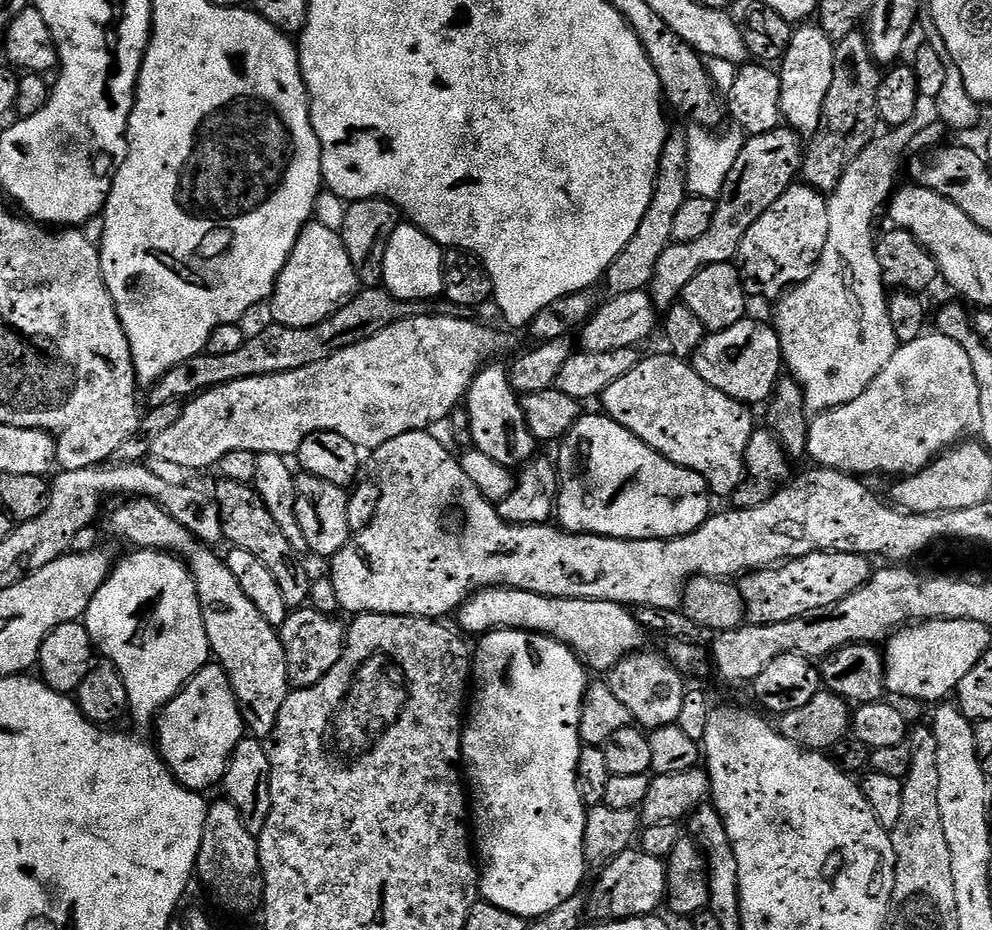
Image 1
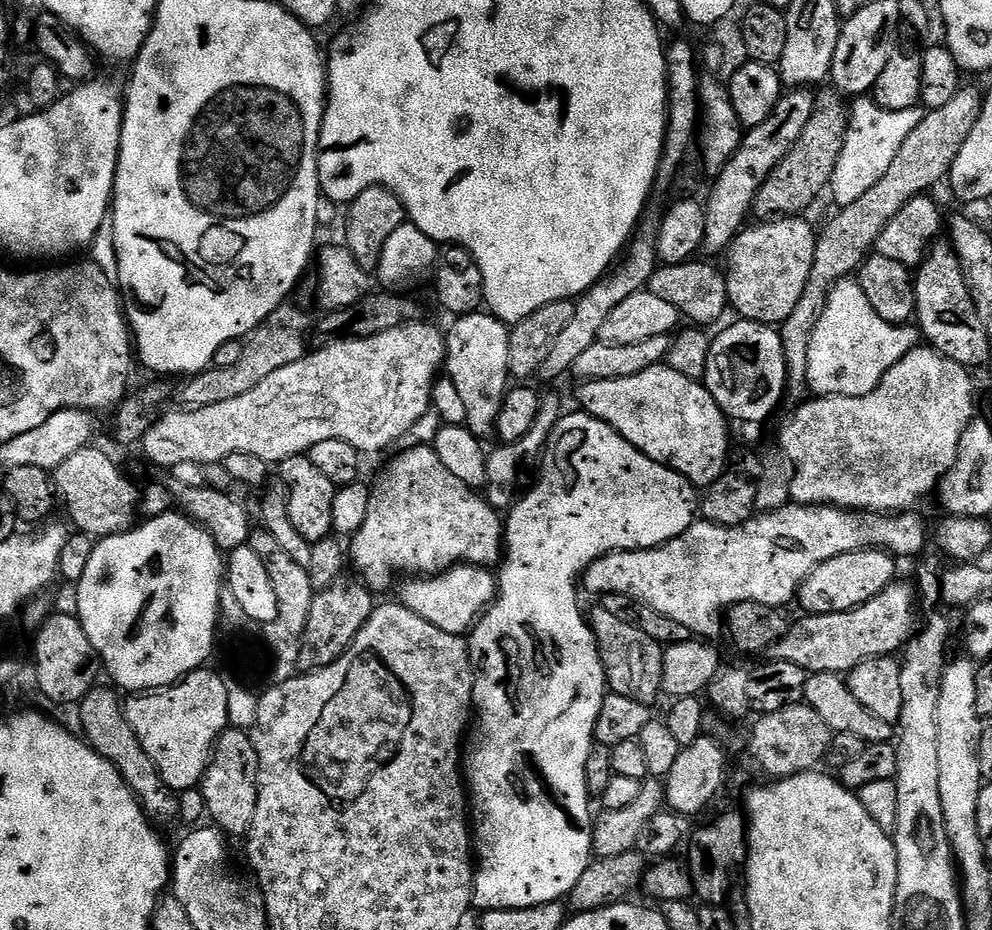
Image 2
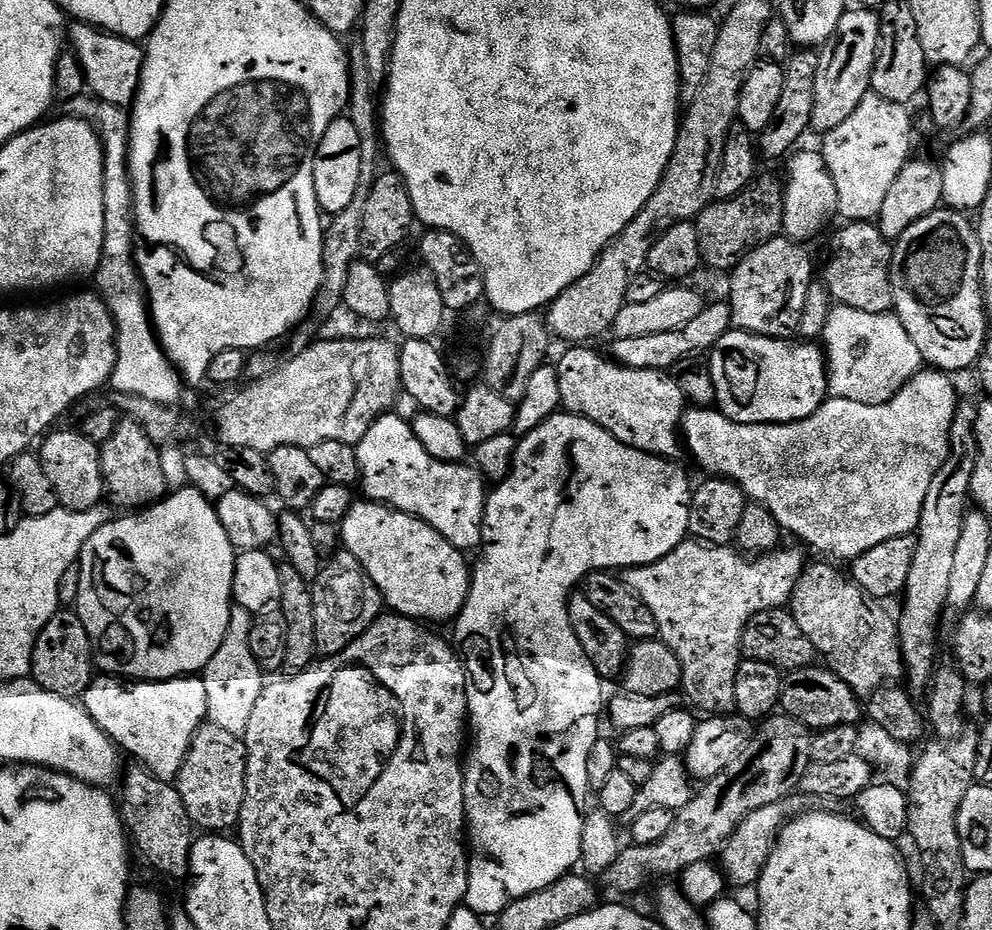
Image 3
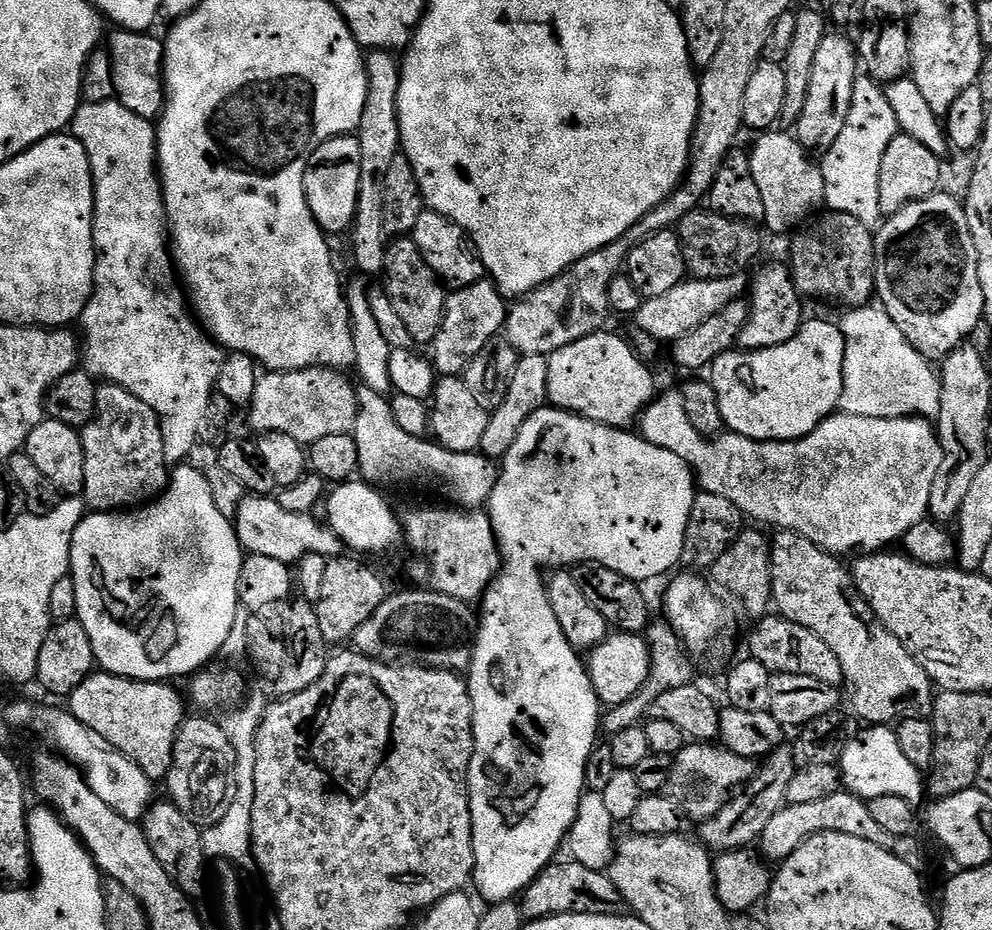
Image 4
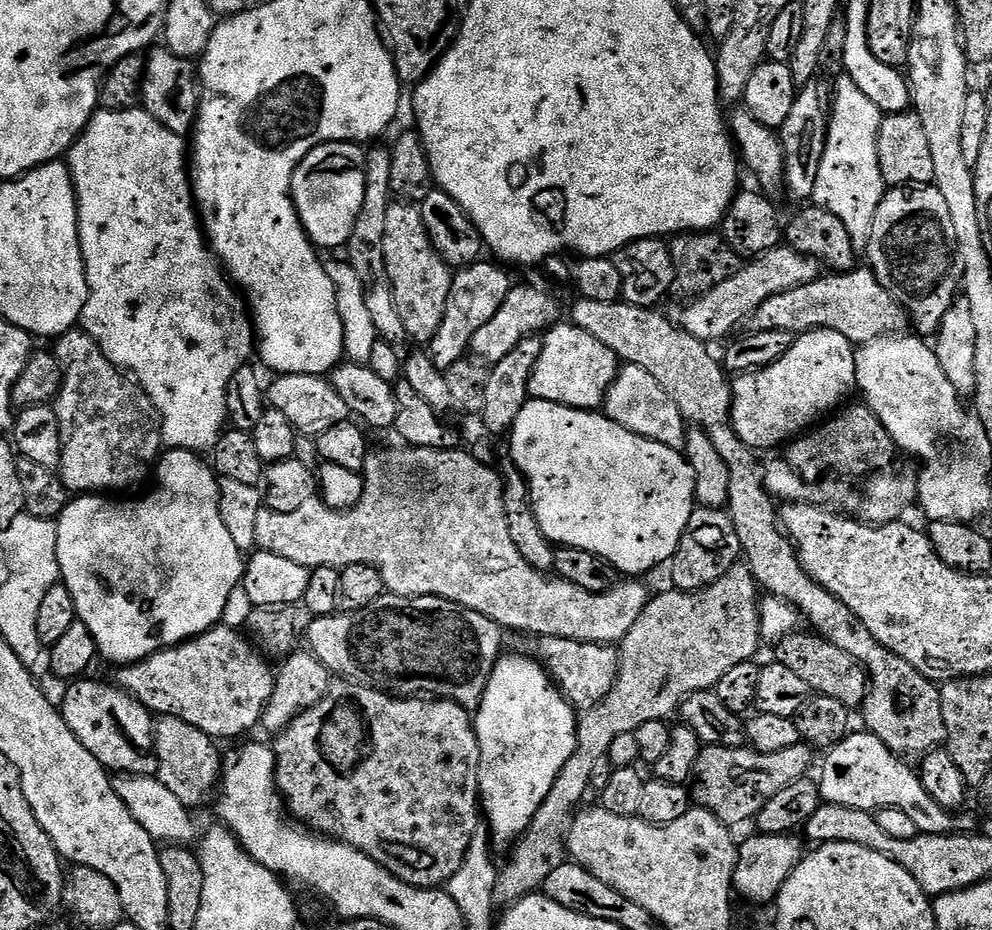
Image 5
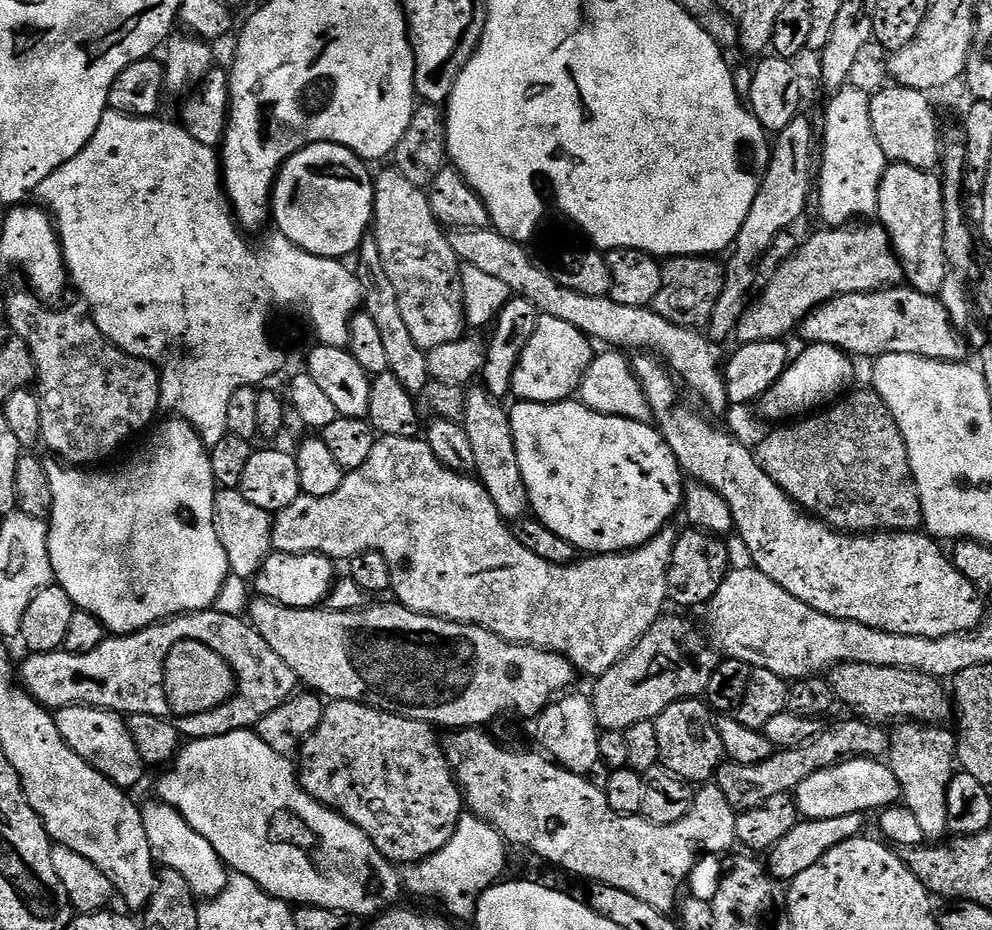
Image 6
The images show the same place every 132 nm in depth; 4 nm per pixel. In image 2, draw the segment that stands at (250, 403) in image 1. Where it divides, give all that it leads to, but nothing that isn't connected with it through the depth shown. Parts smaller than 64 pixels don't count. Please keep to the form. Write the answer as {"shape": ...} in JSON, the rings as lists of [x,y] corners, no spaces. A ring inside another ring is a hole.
{"shape":[[[424,323],[404,324],[400,328],[386,330],[386,334],[371,336],[369,340],[340,338],[325,343],[328,345],[316,353],[305,354],[293,365],[274,370],[266,382],[258,382],[258,386],[242,394],[242,398],[230,398],[230,402],[218,402],[218,406],[181,407],[180,412],[165,411],[148,425],[142,449],[164,470],[171,470],[178,466],[178,462],[219,465],[230,454],[254,454],[269,462],[281,462],[291,456],[305,455],[318,446],[318,442],[330,442],[330,438],[338,438],[338,442],[350,442],[350,446],[362,454],[380,452],[390,447],[395,440],[402,439],[430,412],[433,385],[438,380],[436,371],[439,368],[441,371],[446,364],[446,336],[441,329],[439,332],[434,325]]]}

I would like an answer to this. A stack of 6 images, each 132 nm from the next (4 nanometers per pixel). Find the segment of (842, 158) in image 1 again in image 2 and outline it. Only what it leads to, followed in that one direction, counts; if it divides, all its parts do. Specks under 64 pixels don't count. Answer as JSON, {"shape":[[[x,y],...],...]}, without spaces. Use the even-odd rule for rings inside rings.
{"shape":[[[839,95],[820,96],[814,106],[814,114],[810,114],[810,122],[806,126],[806,130],[802,134],[802,138],[793,148],[792,153],[781,162],[771,176],[768,177],[762,187],[760,193],[756,195],[754,212],[761,221],[771,220],[773,218],[783,218],[786,216],[800,216],[804,211],[819,198],[825,195],[826,189],[832,183],[832,175],[838,166],[838,158],[842,154],[842,146],[844,145],[844,135],[848,132],[848,118],[850,115],[849,105]]]}

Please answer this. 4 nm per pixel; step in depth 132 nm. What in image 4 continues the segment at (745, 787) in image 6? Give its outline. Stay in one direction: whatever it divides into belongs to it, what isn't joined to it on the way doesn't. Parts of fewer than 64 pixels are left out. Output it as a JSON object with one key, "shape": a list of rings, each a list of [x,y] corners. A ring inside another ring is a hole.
{"shape":[[[688,742],[677,756],[672,757],[666,792],[689,821],[703,822],[728,804],[737,789],[755,776],[757,767],[757,761],[742,758],[719,743]]]}

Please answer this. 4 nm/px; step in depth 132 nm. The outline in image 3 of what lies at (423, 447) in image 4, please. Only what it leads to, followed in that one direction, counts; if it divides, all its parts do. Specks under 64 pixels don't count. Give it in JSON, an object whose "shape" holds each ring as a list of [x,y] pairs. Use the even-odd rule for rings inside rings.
{"shape":[[[384,413],[355,445],[363,495],[426,521],[460,551],[479,549],[483,545],[485,506],[490,495],[487,481],[467,463],[444,463],[427,453],[404,418],[399,413]]]}

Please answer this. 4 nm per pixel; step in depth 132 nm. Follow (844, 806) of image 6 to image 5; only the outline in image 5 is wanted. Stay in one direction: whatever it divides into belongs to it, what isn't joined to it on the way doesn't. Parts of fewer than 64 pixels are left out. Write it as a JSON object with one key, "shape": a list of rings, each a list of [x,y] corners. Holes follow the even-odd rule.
{"shape":[[[853,731],[842,742],[827,749],[824,769],[818,775],[823,803],[861,808],[871,813],[875,813],[878,808],[906,810],[906,814],[910,814],[920,833],[925,836],[973,831],[970,817],[938,806],[938,802],[926,794],[926,786],[920,781],[913,765],[912,768],[908,765],[911,763],[892,753],[873,732],[859,731]]]}

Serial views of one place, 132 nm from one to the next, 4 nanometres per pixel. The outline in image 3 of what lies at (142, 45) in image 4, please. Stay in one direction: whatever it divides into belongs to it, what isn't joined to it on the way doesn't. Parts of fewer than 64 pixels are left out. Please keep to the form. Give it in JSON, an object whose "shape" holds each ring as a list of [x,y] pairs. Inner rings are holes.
{"shape":[[[85,20],[69,23],[66,36],[70,41],[71,51],[82,62],[88,79],[87,91],[91,95],[123,109],[135,104],[144,70],[144,48],[137,41],[116,36],[113,32],[105,32],[103,28],[87,24]]]}

